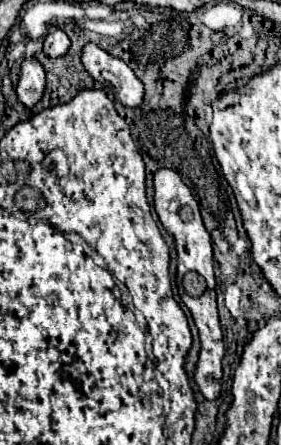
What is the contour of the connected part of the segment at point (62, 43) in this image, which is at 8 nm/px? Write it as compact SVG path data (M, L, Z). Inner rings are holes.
M54 30L50 34L46 34L44 38L44 52L50 56L50 58L58 58L58 56L64 56L70 48L70 38L66 36L64 30Z

